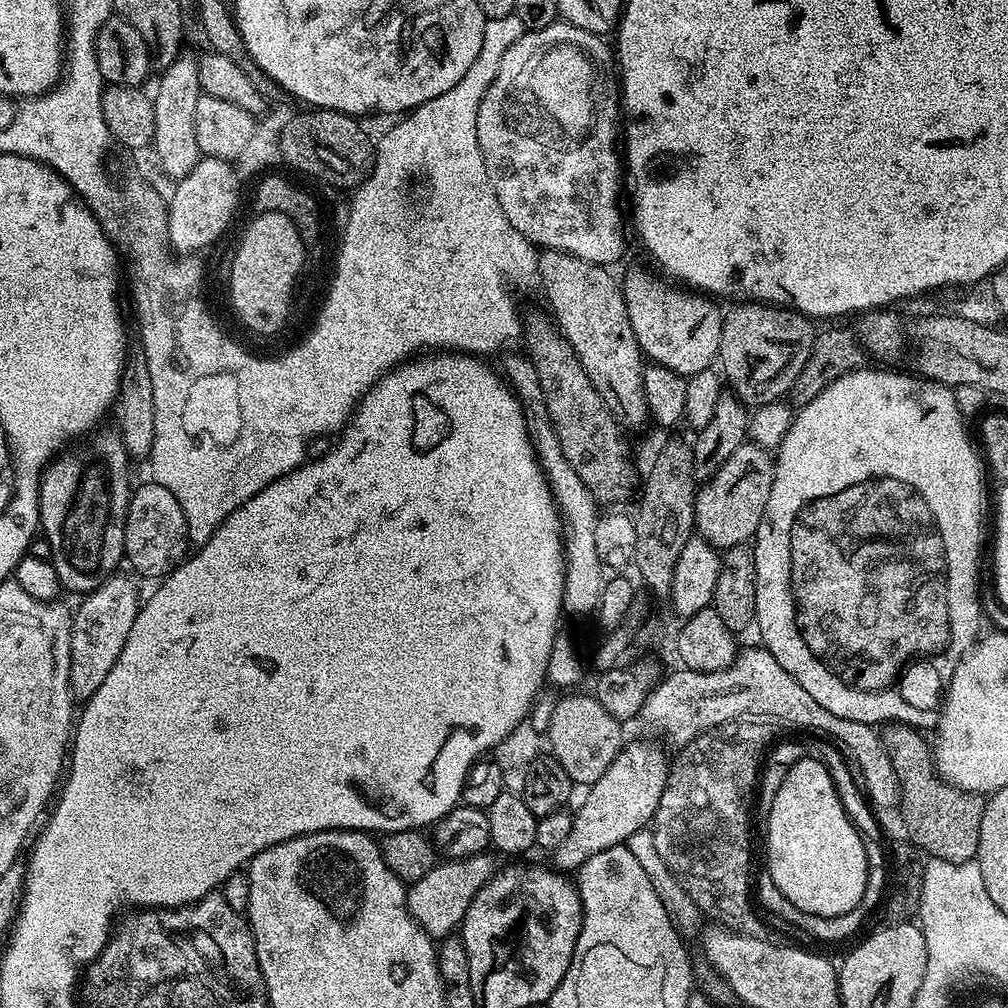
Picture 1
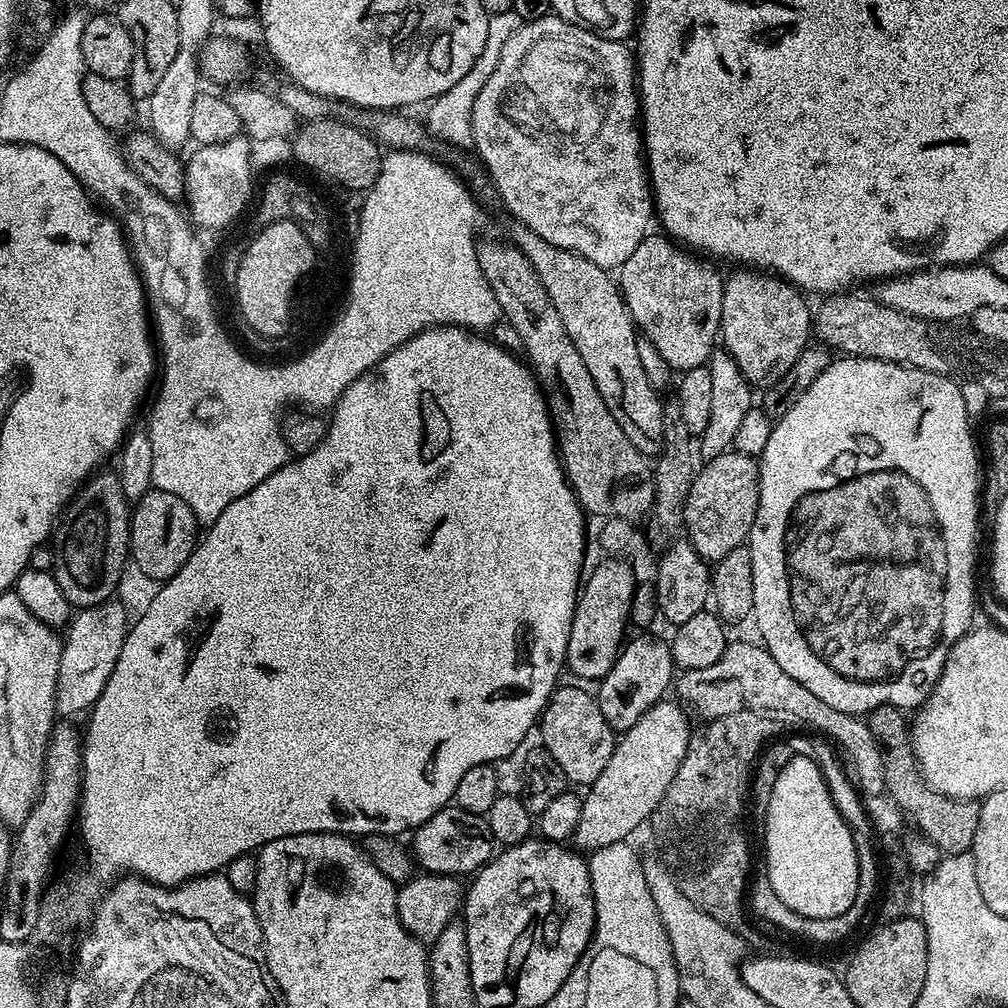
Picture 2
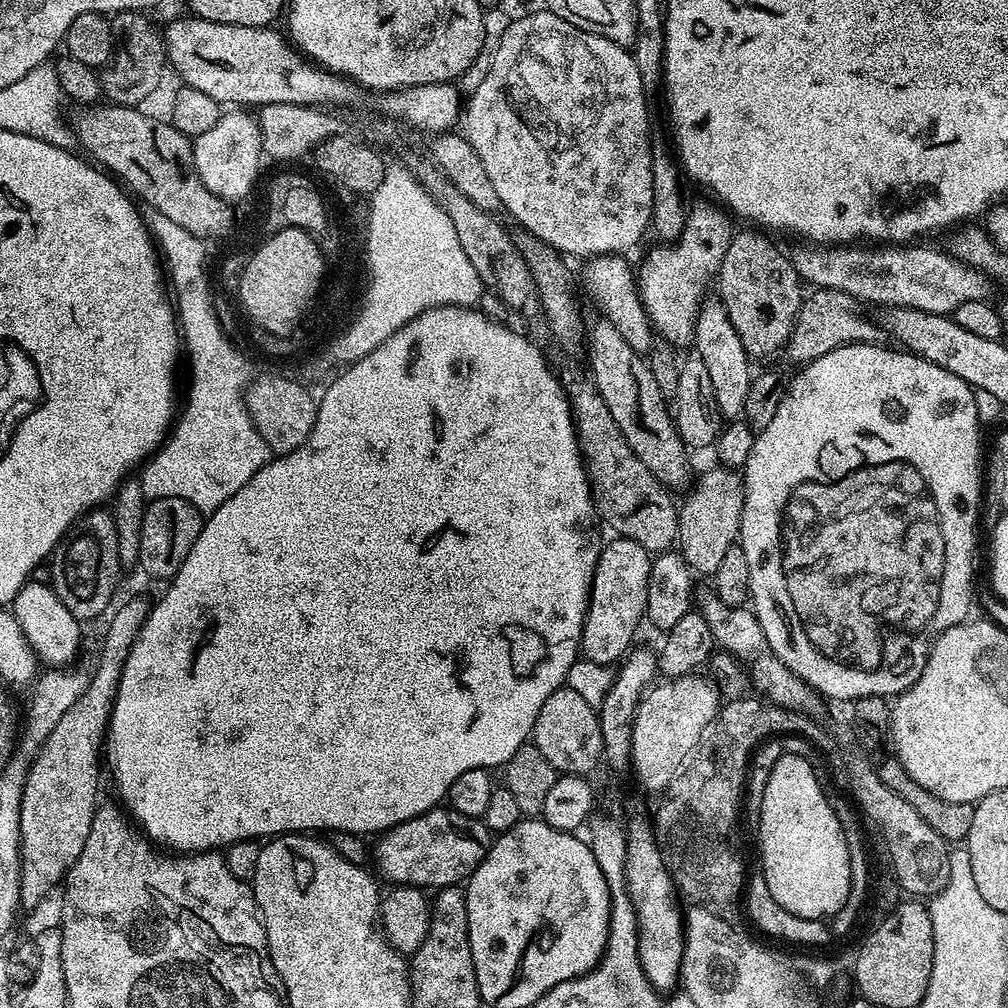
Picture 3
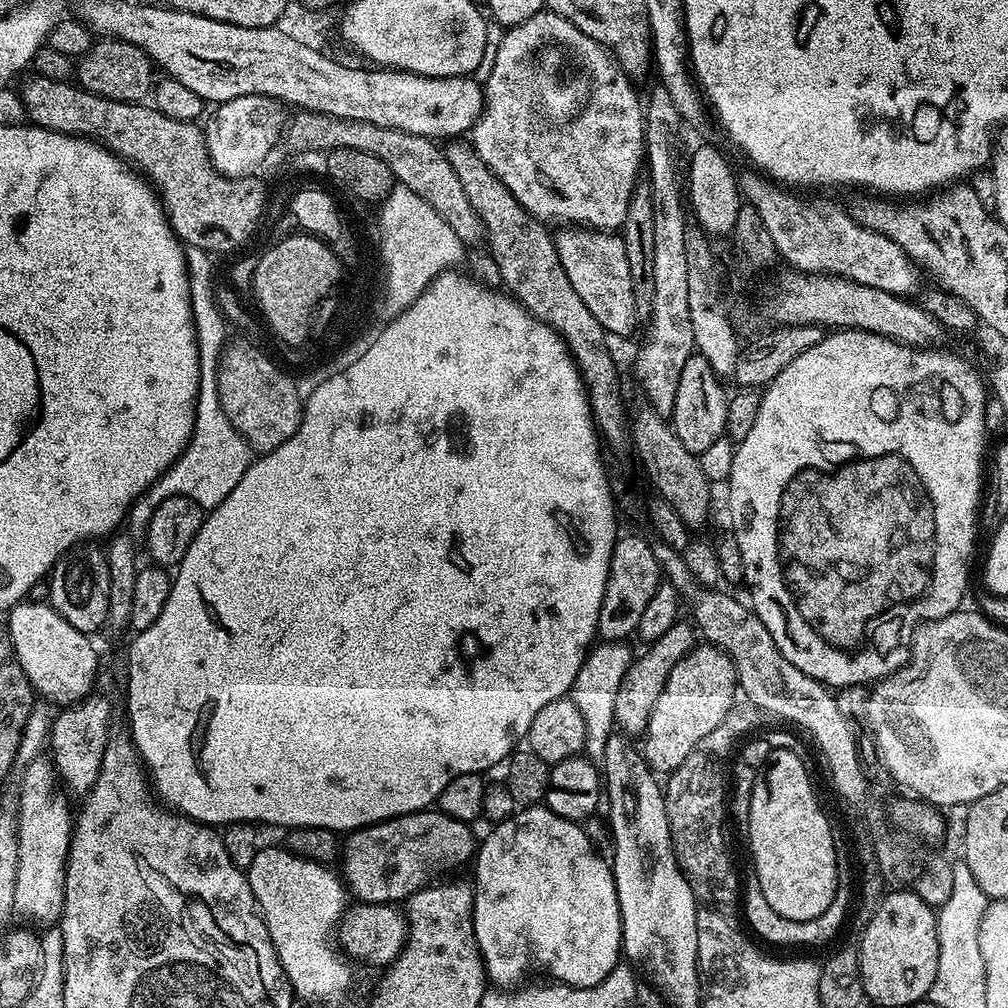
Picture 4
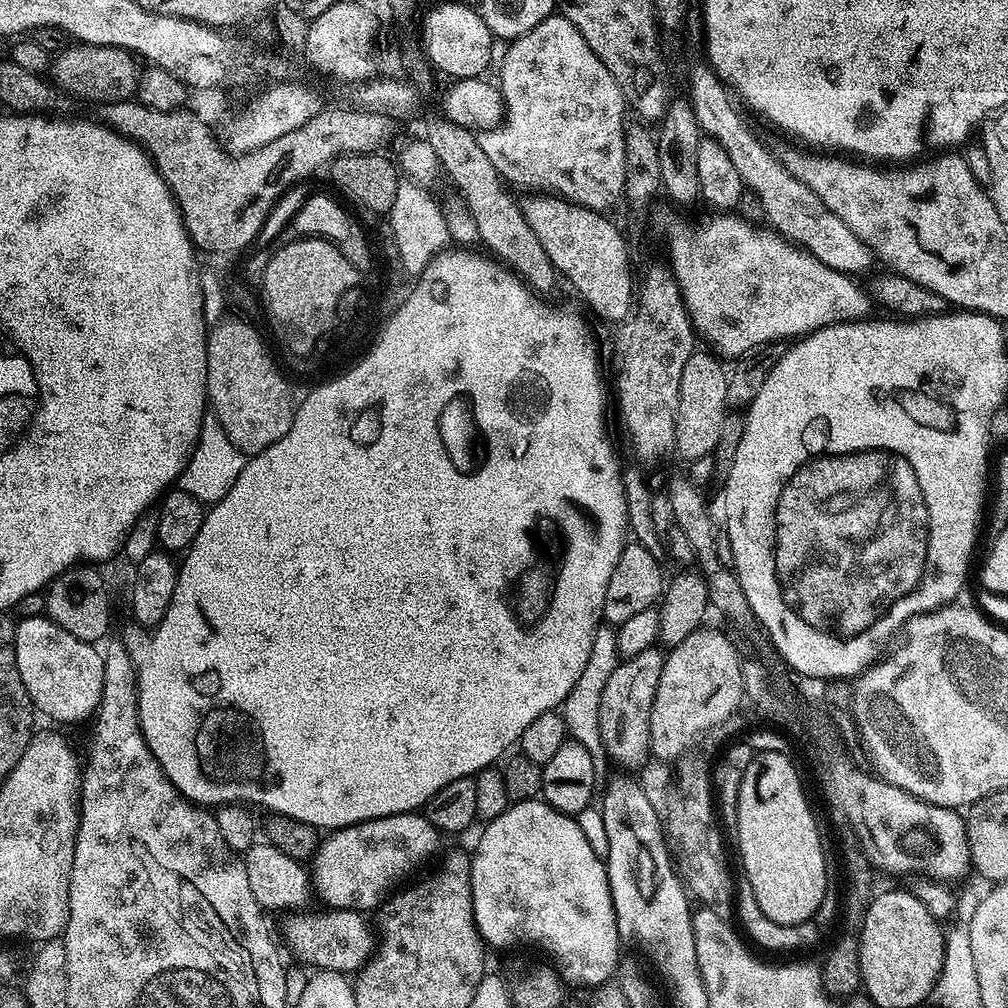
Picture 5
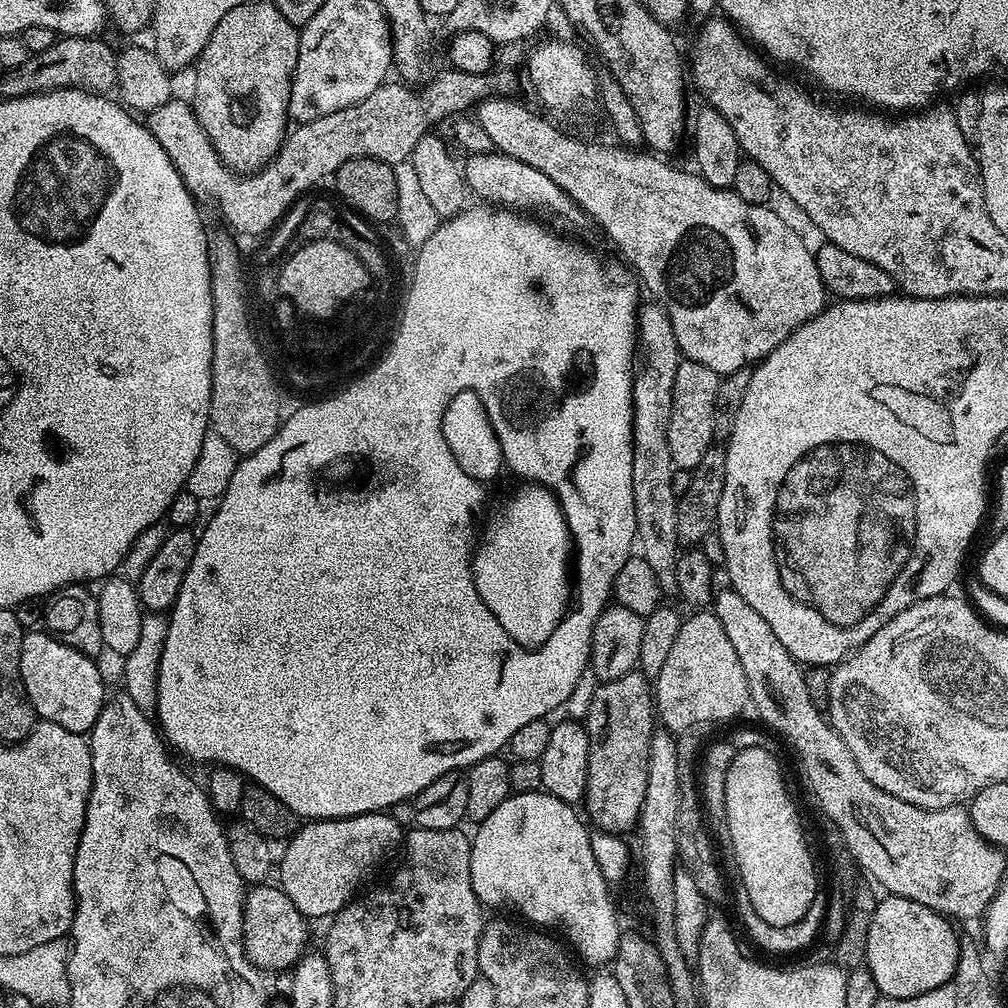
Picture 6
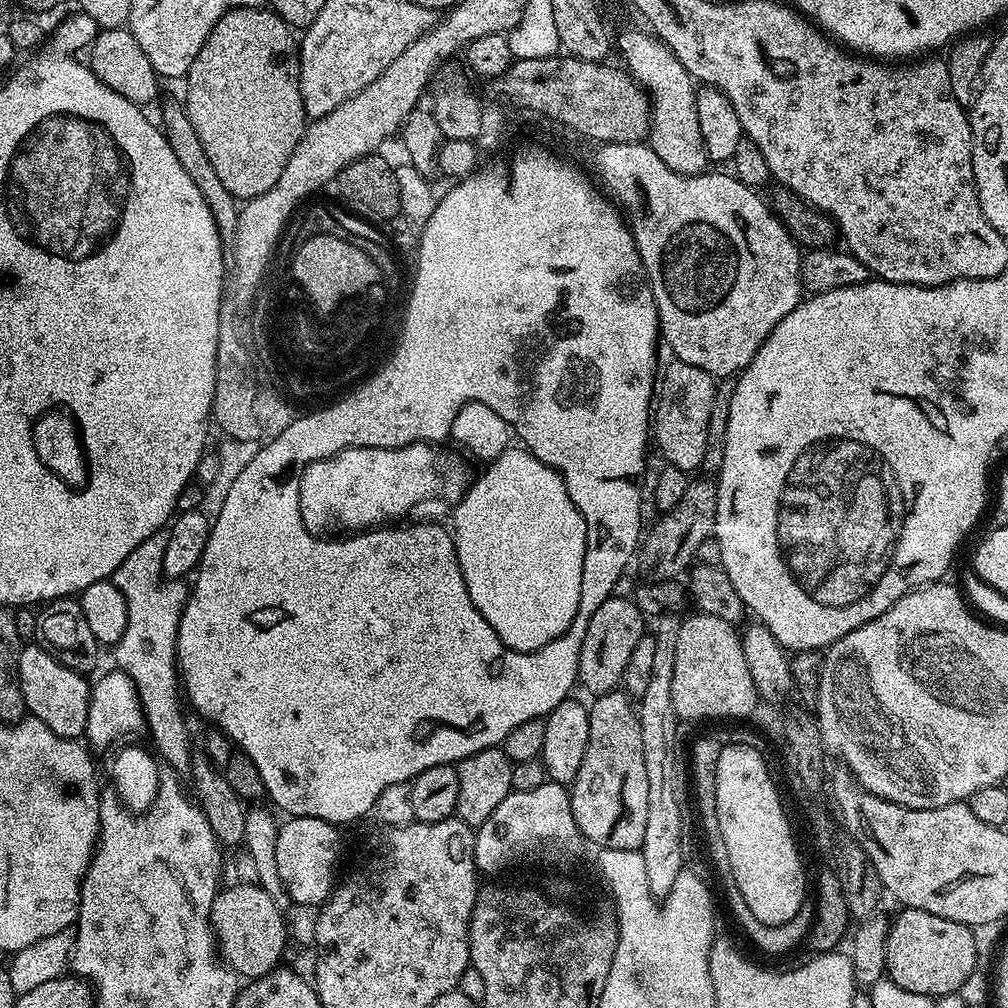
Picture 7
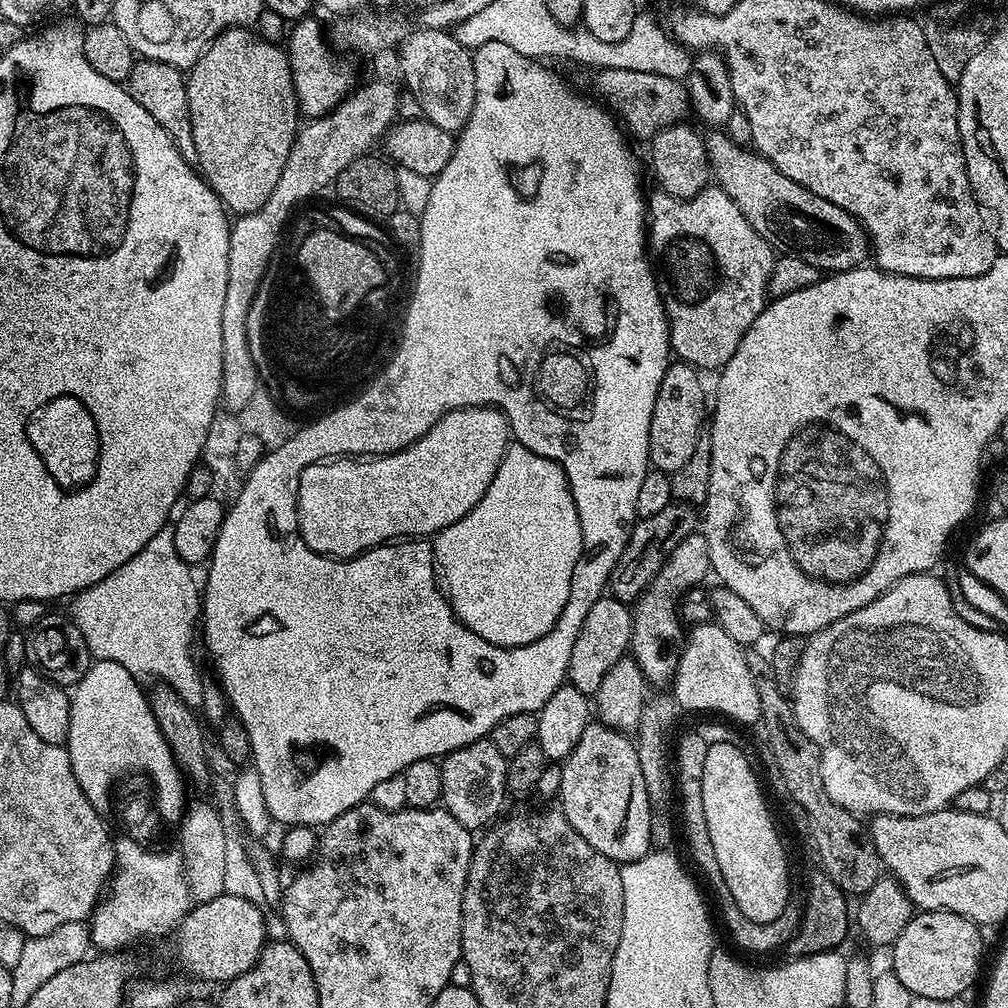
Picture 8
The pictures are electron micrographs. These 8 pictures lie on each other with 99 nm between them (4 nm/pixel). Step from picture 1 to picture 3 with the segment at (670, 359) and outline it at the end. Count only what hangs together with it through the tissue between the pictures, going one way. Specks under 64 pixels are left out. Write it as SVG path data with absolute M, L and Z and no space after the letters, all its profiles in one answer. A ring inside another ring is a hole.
M711 202L712 204L696 204L687 209L688 217L684 223L684 233L680 236L680 239L675 241L671 246L660 246L664 248L652 248L644 256L644 261L641 262L640 268L638 264L638 291L640 294L640 301L644 307L644 313L648 316L648 323L652 325L653 329L658 333L659 339L667 340L669 344L673 346L680 346L680 344L686 344L686 346L692 344L692 335L696 329L696 315L700 312L700 305L704 303L706 299L706 293L704 293L704 283L708 279L715 277L720 271L722 266L722 258L726 254L726 250L730 246L734 235L734 223L733 217L729 215L727 211L719 203Z

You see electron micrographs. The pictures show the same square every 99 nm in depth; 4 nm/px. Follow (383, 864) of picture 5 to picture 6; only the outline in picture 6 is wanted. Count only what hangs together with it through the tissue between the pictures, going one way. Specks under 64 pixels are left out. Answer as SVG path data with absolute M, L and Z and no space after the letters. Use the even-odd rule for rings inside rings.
M387 811L367 812L361 816L344 816L341 820L314 820L299 825L296 832L283 845L284 857L278 860L279 887L283 888L286 898L294 902L294 906L306 918L325 916L331 918L337 912L351 904L361 891L360 883L402 844L400 824Z

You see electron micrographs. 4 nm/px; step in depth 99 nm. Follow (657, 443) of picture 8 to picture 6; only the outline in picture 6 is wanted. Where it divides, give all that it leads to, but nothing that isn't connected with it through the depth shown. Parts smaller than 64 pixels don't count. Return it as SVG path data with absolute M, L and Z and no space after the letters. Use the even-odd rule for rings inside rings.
M681 359L678 374L674 374L674 394L672 395L672 409L670 410L670 426L668 427L668 441L670 442L670 458L676 463L677 469L695 470L702 462L702 454L714 444L714 406L720 385L721 376L710 366L702 366L702 362Z

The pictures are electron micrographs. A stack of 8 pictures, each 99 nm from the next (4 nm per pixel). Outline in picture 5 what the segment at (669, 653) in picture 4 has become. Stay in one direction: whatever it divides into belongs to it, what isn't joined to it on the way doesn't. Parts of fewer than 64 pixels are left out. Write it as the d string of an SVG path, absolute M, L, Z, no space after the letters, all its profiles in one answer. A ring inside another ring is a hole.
M656 646L621 659L601 692L598 726L601 727L604 756L624 768L640 770L650 760L650 710L654 706L658 678L662 678L664 660L665 653Z

